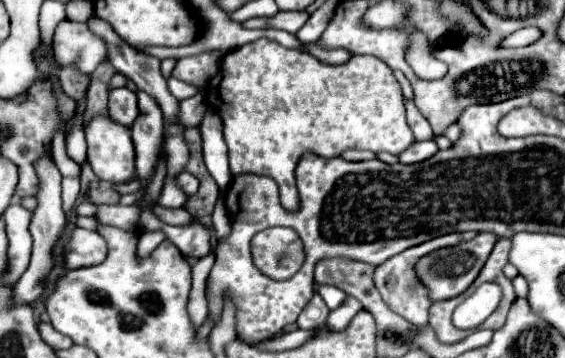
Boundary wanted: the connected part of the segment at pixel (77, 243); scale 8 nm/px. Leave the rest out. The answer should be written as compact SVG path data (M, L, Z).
M76 227L66 247L66 267L80 269L90 265L100 265L106 259L106 253L108 247L102 235L98 235L96 231L86 231Z

